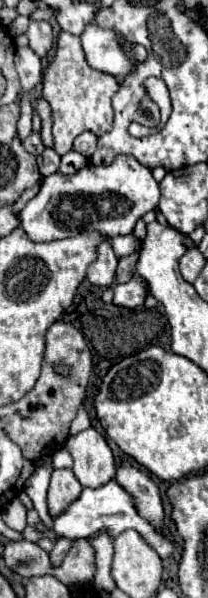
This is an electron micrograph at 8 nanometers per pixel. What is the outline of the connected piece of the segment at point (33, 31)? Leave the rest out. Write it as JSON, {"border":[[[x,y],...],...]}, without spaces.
{"border":[[[31,21],[27,29],[27,37],[29,37],[29,47],[39,57],[45,57],[53,45],[53,31],[47,21]]]}

